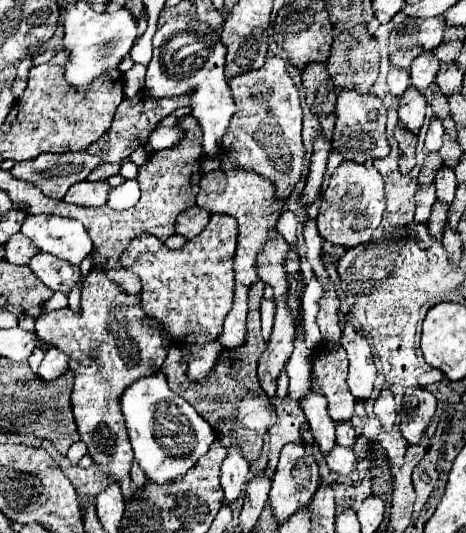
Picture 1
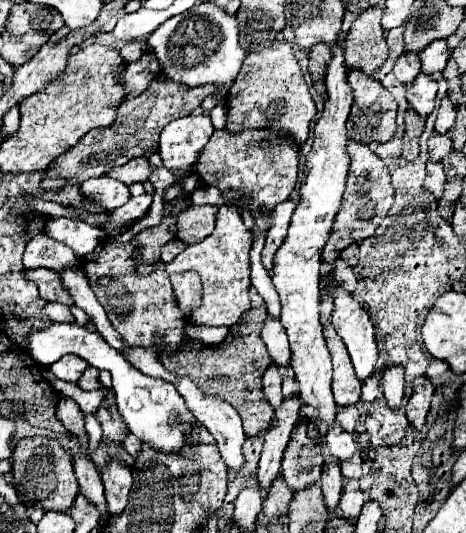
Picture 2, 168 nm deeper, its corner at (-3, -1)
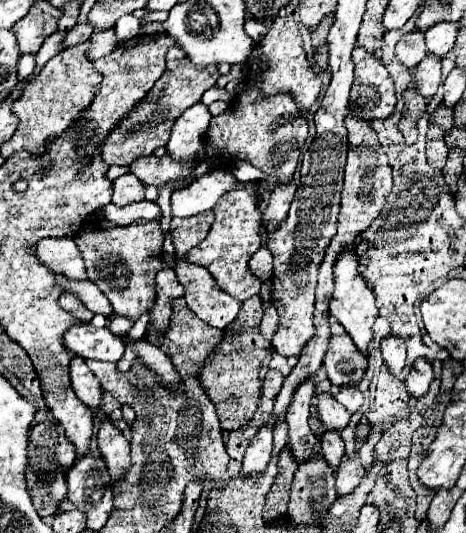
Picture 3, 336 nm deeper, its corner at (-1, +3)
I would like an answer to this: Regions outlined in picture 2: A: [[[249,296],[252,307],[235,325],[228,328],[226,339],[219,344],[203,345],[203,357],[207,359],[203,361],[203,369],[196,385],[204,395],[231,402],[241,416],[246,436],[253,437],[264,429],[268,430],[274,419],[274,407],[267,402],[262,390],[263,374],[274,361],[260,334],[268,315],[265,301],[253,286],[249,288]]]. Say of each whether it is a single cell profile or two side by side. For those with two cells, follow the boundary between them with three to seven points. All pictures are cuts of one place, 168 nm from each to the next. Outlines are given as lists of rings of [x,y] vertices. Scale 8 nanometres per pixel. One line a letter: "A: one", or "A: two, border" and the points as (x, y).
A: one

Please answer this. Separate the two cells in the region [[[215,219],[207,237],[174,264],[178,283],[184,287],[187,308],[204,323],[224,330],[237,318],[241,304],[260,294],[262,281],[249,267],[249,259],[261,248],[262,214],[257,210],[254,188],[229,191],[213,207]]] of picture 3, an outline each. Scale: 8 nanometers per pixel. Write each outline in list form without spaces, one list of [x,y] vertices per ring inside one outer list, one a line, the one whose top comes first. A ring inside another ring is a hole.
[[[254,188],[229,191],[213,207],[215,219],[207,237],[190,249],[185,260],[205,267],[214,283],[240,304],[253,295],[260,294],[262,281],[249,267],[249,259],[261,248],[260,228],[262,214],[257,210],[257,194]]]
[[[176,258],[174,270],[178,283],[184,287],[187,308],[204,323],[224,330],[237,318],[241,304],[224,294],[205,267]]]

